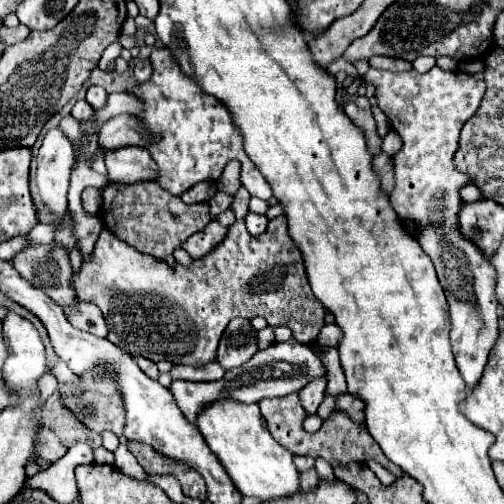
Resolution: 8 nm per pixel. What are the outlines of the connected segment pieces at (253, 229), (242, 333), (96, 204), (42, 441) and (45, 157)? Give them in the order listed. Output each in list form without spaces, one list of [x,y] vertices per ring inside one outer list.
[[[247,214],[245,216],[245,224],[247,224],[247,230],[251,236],[259,236],[265,232],[267,228],[267,218],[265,216],[259,216],[259,214]]]
[[[233,318],[221,336],[217,362],[221,364],[223,370],[231,370],[245,364],[255,352],[257,330],[251,326],[249,320]]]
[[[85,188],[81,198],[83,198],[83,208],[87,212],[93,212],[93,214],[99,212],[99,208],[101,208],[101,190],[97,190],[97,188]]]
[[[41,428],[41,436],[37,440],[37,456],[55,462],[65,454],[65,446],[57,440],[57,436],[53,436],[47,428]]]
[[[55,128],[43,138],[37,156],[37,186],[41,200],[55,216],[55,224],[61,224],[67,214],[67,190],[75,164],[75,150],[65,134]]]

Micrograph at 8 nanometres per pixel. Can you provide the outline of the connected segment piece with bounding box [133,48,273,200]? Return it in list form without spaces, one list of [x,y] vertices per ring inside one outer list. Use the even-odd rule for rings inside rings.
[[[167,48],[153,50],[149,60],[153,64],[153,76],[145,84],[137,84],[133,94],[143,98],[145,112],[141,114],[141,120],[155,134],[155,142],[147,150],[159,166],[159,184],[179,196],[185,188],[191,188],[197,182],[215,182],[225,164],[237,158],[243,164],[241,184],[249,190],[249,194],[261,200],[271,200],[271,184],[245,154],[243,134],[233,124],[229,108],[215,96],[207,96],[207,92],[197,86],[195,78],[185,76]]]

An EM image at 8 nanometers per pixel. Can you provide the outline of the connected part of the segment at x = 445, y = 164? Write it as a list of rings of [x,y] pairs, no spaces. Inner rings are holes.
[[[369,68],[365,74],[365,82],[371,82],[377,86],[377,98],[379,108],[387,114],[391,120],[393,130],[401,136],[403,148],[393,156],[395,166],[395,188],[389,196],[393,210],[401,218],[409,220],[421,220],[421,224],[429,224],[425,228],[425,236],[421,236],[419,244],[427,252],[427,256],[433,260],[433,266],[437,270],[437,278],[445,290],[445,298],[449,302],[449,316],[451,316],[451,346],[453,356],[457,362],[457,368],[467,384],[467,388],[475,388],[477,382],[483,376],[485,364],[489,360],[489,352],[493,350],[499,330],[497,330],[497,298],[493,296],[493,268],[489,268],[489,260],[469,244],[469,240],[461,240],[457,236],[457,204],[461,204],[459,188],[469,184],[469,178],[453,168],[453,154],[459,148],[459,132],[463,124],[475,114],[479,108],[479,102],[485,94],[485,82],[477,80],[471,74],[463,72],[443,72],[441,68],[431,68],[427,74],[417,74],[415,70],[409,72],[381,72],[375,68]]]

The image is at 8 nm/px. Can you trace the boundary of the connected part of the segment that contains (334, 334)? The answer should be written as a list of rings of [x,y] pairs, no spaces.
[[[325,324],[321,328],[321,332],[319,332],[317,342],[321,346],[333,346],[333,348],[337,348],[339,342],[341,342],[341,336],[343,336],[343,332],[341,332],[341,328],[337,324]]]

